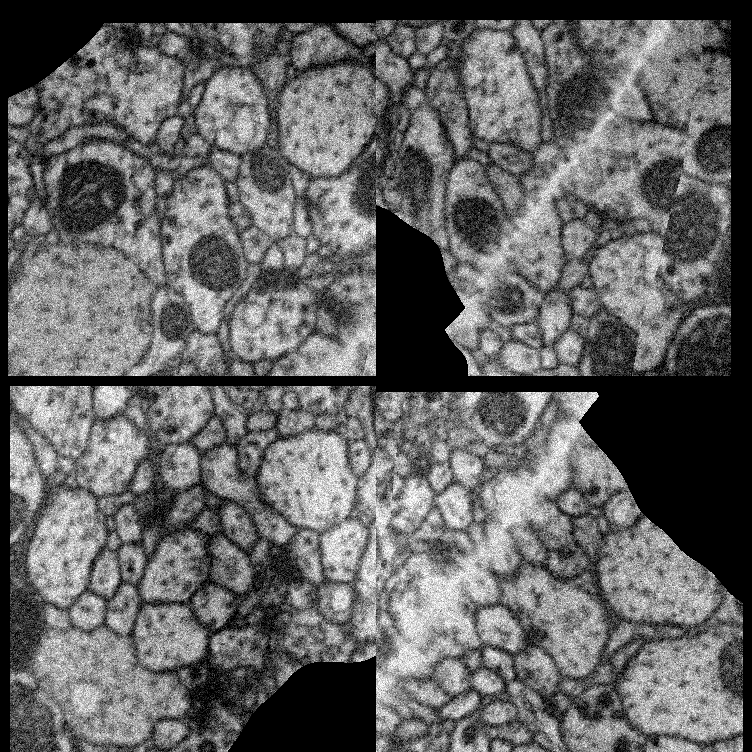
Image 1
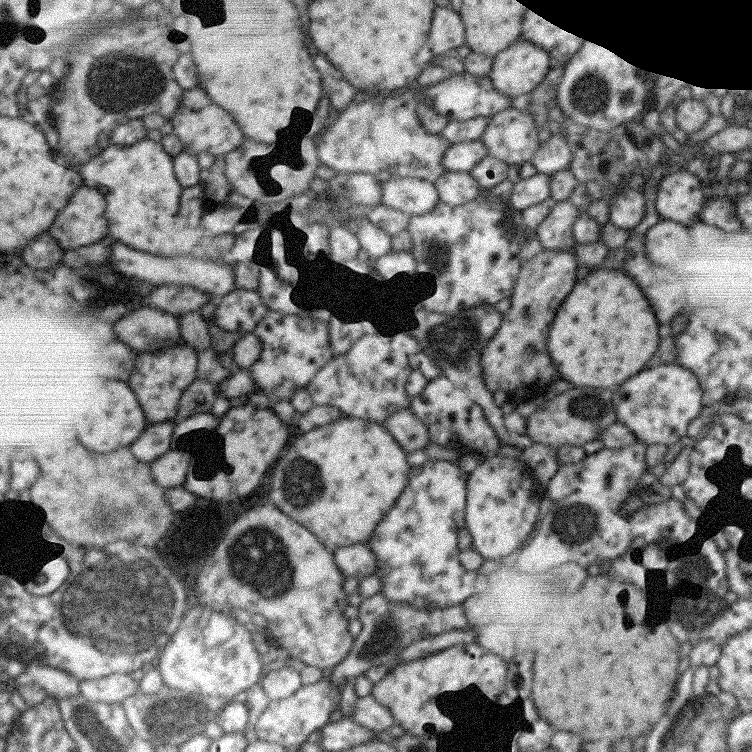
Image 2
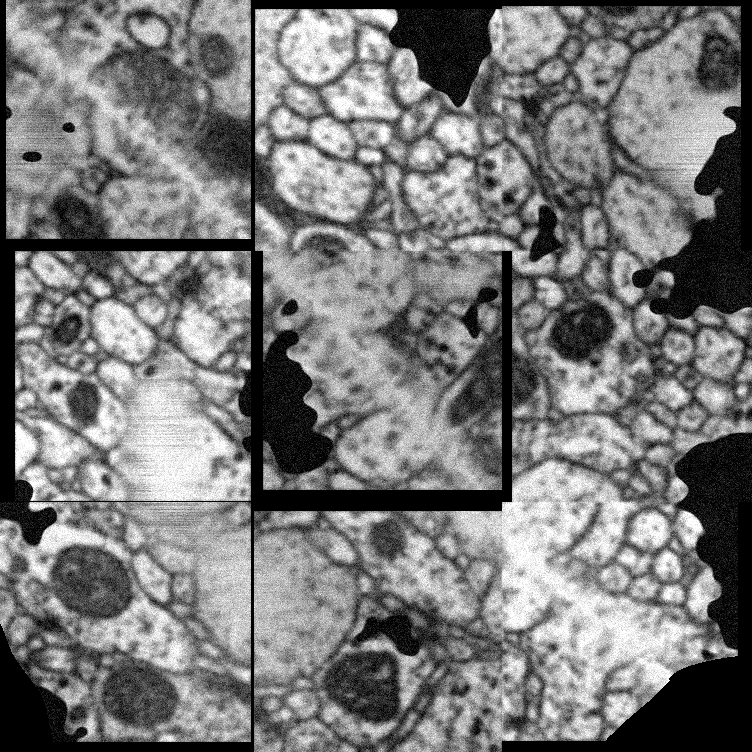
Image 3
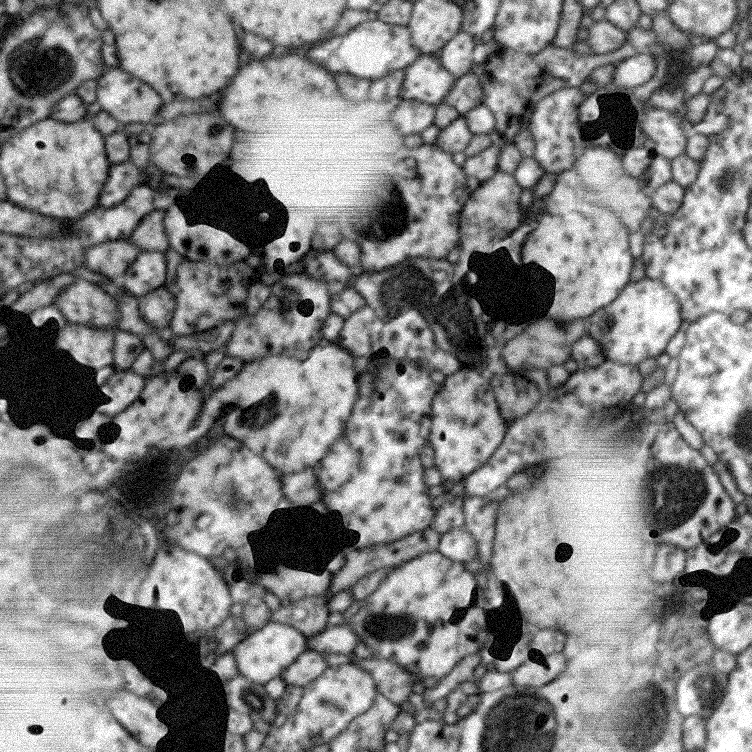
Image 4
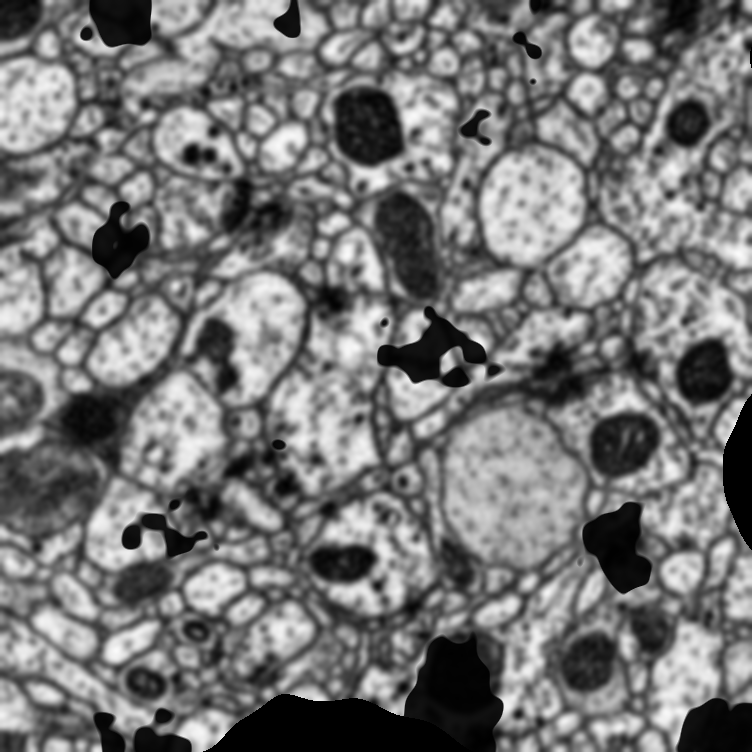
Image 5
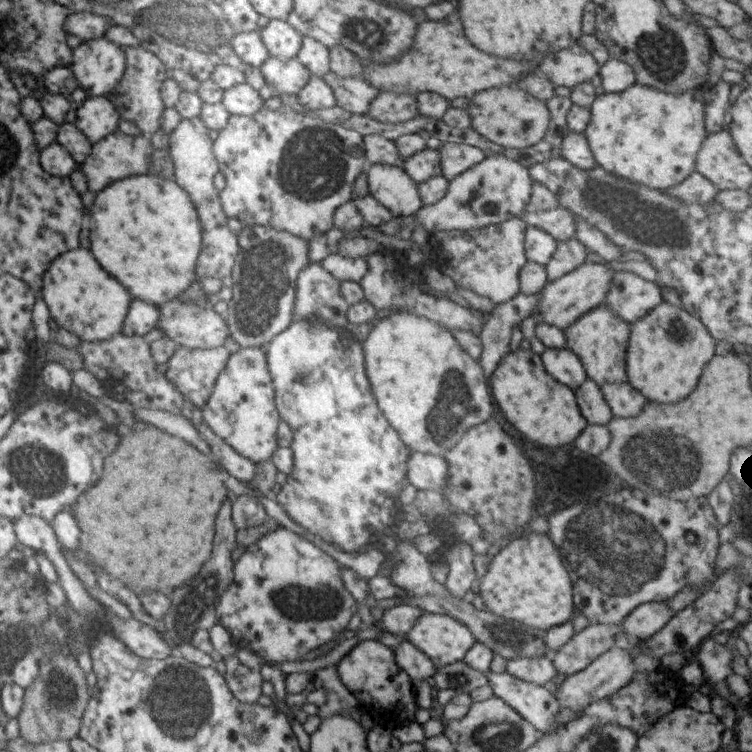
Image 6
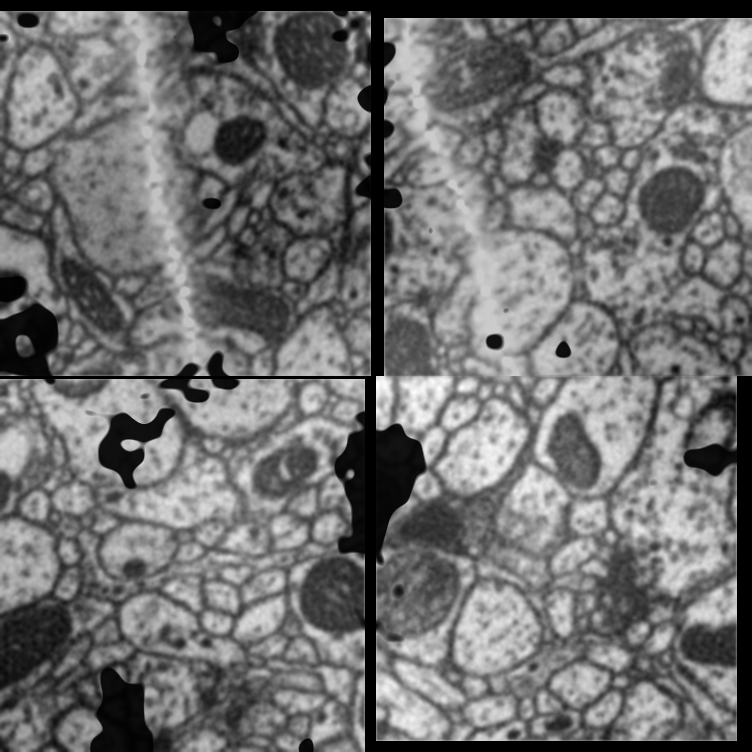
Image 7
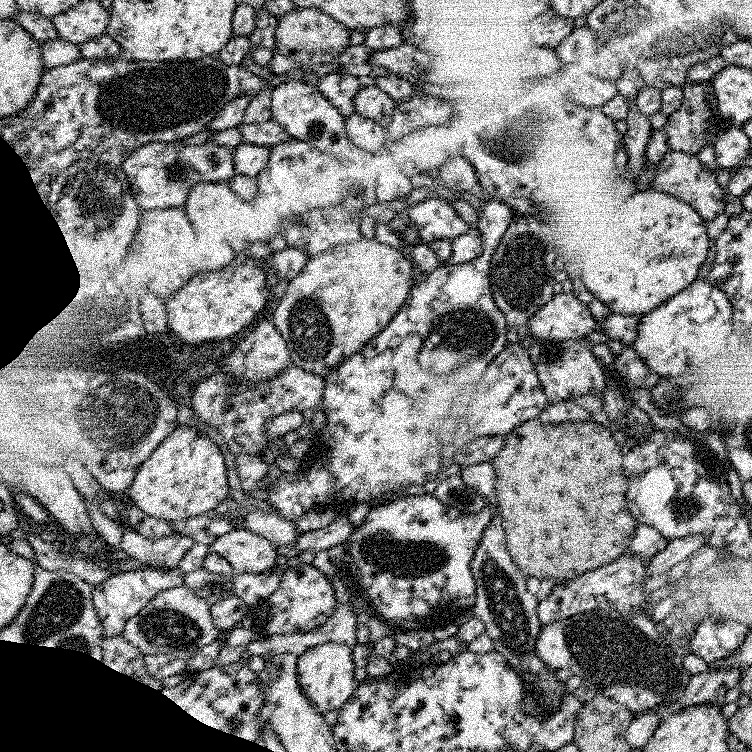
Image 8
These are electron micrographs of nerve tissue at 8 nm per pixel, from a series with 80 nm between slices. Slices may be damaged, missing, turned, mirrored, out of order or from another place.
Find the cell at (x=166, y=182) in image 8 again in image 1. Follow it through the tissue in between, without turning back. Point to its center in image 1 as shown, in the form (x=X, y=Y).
(x=213, y=605)

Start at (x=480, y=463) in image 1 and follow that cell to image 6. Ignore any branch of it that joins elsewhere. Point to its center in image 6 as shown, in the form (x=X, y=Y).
(x=249, y=46)

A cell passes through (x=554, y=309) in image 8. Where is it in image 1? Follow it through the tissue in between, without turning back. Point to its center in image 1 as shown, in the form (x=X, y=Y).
(x=267, y=197)

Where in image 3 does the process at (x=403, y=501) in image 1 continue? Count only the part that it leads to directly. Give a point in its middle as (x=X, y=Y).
(x=647, y=431)

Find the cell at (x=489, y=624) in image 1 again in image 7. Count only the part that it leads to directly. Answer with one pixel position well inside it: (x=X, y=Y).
(x=249, y=538)

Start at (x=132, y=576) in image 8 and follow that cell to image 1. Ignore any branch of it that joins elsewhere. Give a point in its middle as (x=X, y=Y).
(x=554, y=315)

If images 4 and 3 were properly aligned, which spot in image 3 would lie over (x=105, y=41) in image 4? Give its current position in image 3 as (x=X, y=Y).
(x=651, y=30)

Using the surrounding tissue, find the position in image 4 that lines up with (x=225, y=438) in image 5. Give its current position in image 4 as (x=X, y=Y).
(x=272, y=503)

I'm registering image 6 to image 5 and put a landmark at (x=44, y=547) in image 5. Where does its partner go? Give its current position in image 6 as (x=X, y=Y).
(x=609, y=606)

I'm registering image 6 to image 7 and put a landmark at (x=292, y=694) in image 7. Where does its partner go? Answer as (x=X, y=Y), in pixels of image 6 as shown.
(x=360, y=261)

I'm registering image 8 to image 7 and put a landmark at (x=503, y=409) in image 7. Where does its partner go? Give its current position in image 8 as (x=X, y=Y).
(x=257, y=265)

